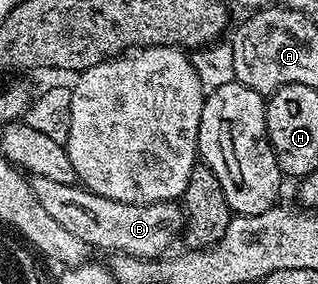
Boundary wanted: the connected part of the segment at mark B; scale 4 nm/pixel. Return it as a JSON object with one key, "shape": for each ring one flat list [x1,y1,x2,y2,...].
{"shape":[[34,176,31,184,39,207,60,223,75,239,83,239,87,247,106,249,109,255,125,253,128,257,157,259,170,252,169,244,178,240,183,228,183,209,177,201,160,201,150,205,128,205,115,199,95,195,80,184,64,185,52,178]]}

